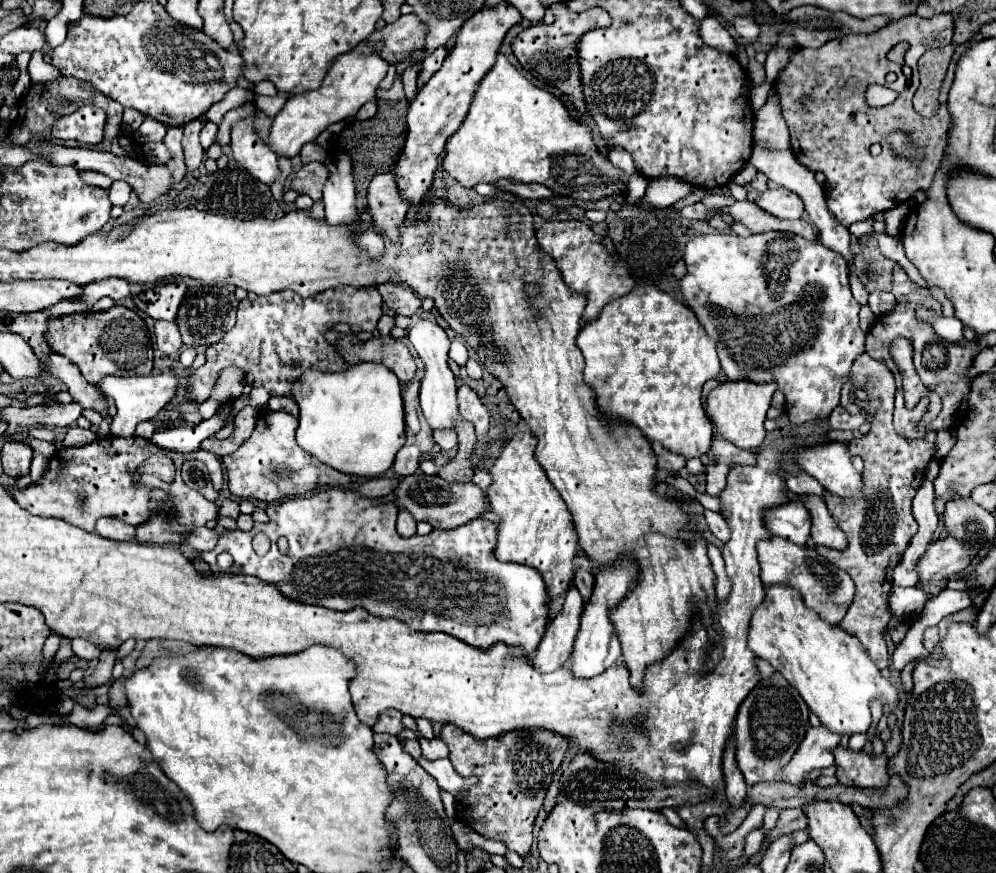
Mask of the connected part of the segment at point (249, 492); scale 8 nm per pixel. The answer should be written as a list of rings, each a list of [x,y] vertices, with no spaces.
[[[262,408],[256,428],[252,432],[252,436],[248,438],[246,444],[242,444],[234,454],[226,456],[226,472],[228,472],[228,490],[230,494],[238,496],[238,498],[254,498],[254,500],[262,500],[262,502],[274,502],[274,500],[282,500],[282,498],[290,498],[290,496],[300,496],[306,492],[316,492],[322,488],[344,488],[352,482],[352,476],[342,474],[338,470],[328,468],[326,464],[322,464],[318,458],[314,458],[312,454],[304,452],[294,438],[294,432],[298,428],[298,418],[294,418],[290,412],[286,410],[270,410],[270,408]]]

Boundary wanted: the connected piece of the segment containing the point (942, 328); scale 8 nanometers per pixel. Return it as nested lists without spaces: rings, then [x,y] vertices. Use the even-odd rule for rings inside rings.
[[[918,308],[918,316],[922,316],[924,320],[928,320],[934,328],[934,332],[948,340],[948,342],[962,342],[962,322],[958,318],[946,318],[946,316],[940,316],[940,318],[934,318],[932,312],[928,312],[926,308]]]

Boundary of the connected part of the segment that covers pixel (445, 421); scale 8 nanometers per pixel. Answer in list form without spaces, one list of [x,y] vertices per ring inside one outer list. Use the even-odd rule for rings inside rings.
[[[418,320],[414,326],[410,326],[410,344],[418,352],[418,356],[424,362],[424,376],[422,376],[422,386],[420,386],[420,406],[424,412],[424,418],[432,428],[456,428],[458,420],[458,404],[456,404],[456,380],[454,374],[448,366],[448,350],[450,350],[450,340],[436,322],[428,320]]]

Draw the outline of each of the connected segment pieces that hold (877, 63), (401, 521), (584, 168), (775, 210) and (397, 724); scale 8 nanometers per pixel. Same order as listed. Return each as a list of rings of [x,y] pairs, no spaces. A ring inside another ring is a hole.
[[[936,14],[932,18],[920,18],[920,16],[904,16],[896,22],[890,22],[884,30],[878,30],[876,34],[850,34],[850,36],[844,36],[844,38],[836,38],[834,42],[826,42],[822,48],[818,50],[810,50],[810,48],[798,48],[792,52],[792,58],[790,62],[786,64],[786,68],[780,72],[778,80],[776,80],[776,94],[780,94],[780,106],[782,106],[782,114],[784,114],[784,120],[788,122],[788,128],[790,128],[790,146],[794,150],[794,156],[798,158],[798,162],[802,162],[806,168],[810,170],[822,170],[826,174],[826,184],[824,184],[824,190],[826,190],[826,202],[828,202],[828,208],[830,212],[834,214],[834,218],[844,226],[848,228],[850,224],[854,222],[860,222],[864,218],[870,218],[872,214],[876,212],[884,212],[884,210],[890,210],[902,202],[908,202],[918,190],[926,190],[930,188],[932,184],[932,178],[942,162],[942,156],[944,156],[944,148],[946,148],[946,130],[950,126],[950,114],[948,114],[948,108],[946,108],[946,96],[948,96],[948,90],[950,90],[950,84],[952,84],[952,78],[954,78],[954,64],[950,64],[948,68],[948,74],[942,82],[942,88],[940,88],[940,110],[936,112],[936,116],[932,118],[922,118],[916,114],[916,110],[912,108],[912,96],[918,88],[918,72],[916,72],[916,62],[920,58],[920,54],[926,52],[926,48],[938,48],[938,46],[948,46],[952,42],[952,34],[954,34],[954,18],[952,14]],[[900,42],[908,42],[912,50],[906,50],[904,58],[906,58],[906,64],[912,68],[912,84],[906,86],[906,78],[900,70],[900,66],[896,66],[894,62],[890,62],[886,58],[886,54]],[[844,66],[848,66],[848,74],[852,78],[852,94],[846,94],[848,90],[848,84],[846,84],[846,70]],[[888,72],[896,72],[898,74],[898,80],[896,84],[892,84],[892,90],[898,92],[898,100],[892,104],[892,106],[886,106],[886,108],[870,108],[866,106],[864,102],[864,90],[868,84],[872,82],[886,82],[886,74]],[[826,74],[834,74],[834,76],[828,76],[828,80],[838,80],[836,74],[840,74],[840,100],[838,98],[828,98],[826,94],[826,88],[824,92],[820,92],[820,86],[824,86],[826,82]],[[892,130],[916,130],[916,160],[910,160],[910,158],[904,158],[900,154],[894,154],[890,150],[890,144],[888,144],[888,134]],[[872,144],[880,144],[882,146],[882,154],[878,156],[872,156],[870,154],[870,146]]]
[[[398,510],[398,534],[402,538],[414,536],[416,534],[416,520],[408,510]]]
[[[498,54],[492,72],[488,72],[488,76],[484,76],[484,82],[480,82],[464,124],[448,140],[442,166],[454,180],[458,180],[466,188],[474,188],[478,182],[492,184],[496,180],[508,178],[526,184],[546,184],[546,188],[550,188],[554,194],[574,200],[598,202],[626,194],[626,184],[618,184],[622,182],[622,170],[612,166],[612,162],[604,154],[600,154],[600,148],[592,138],[592,130],[574,120],[560,98],[528,82],[502,54]]]
[[[768,188],[758,202],[762,210],[766,210],[768,214],[776,216],[776,218],[788,218],[788,220],[796,220],[804,214],[804,202],[800,200],[798,194],[794,194],[792,190],[772,190]]]
[[[384,712],[380,714],[380,720],[372,726],[374,732],[388,732],[388,734],[398,734],[400,730],[404,730],[402,726],[402,714],[400,712]]]

